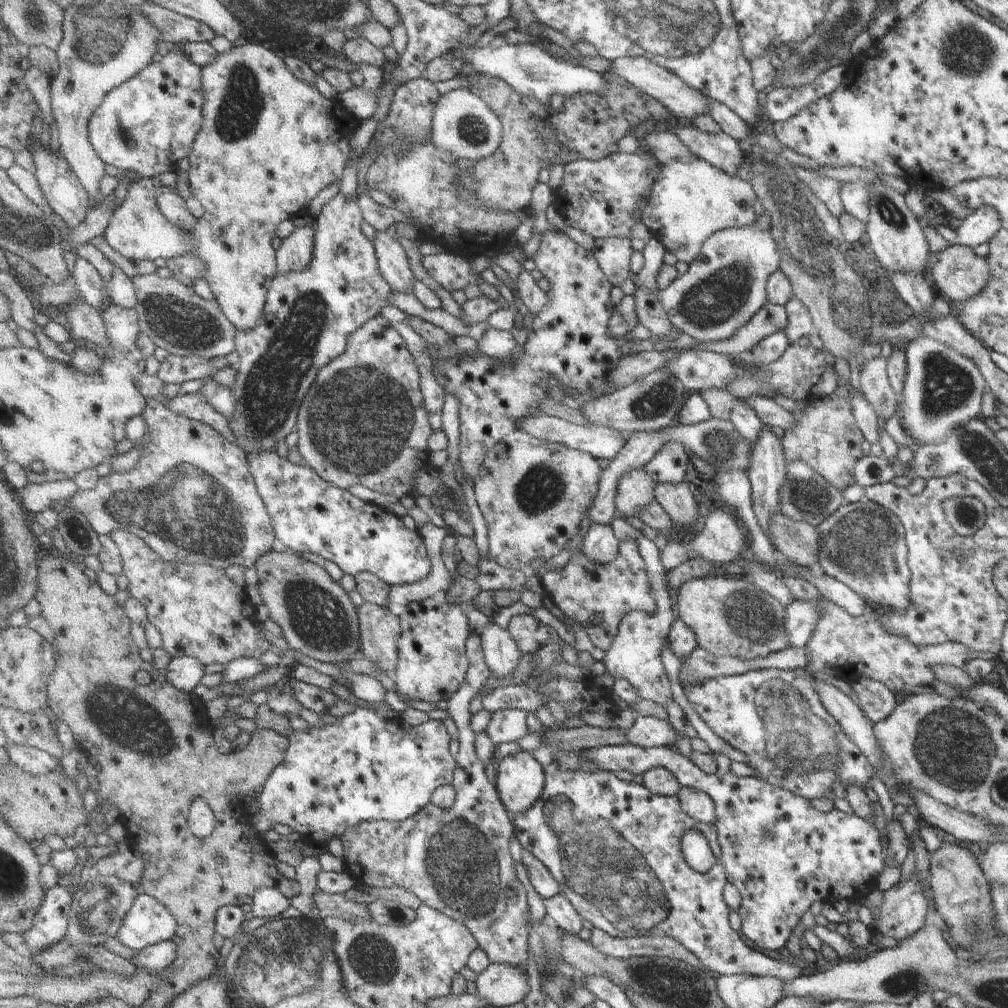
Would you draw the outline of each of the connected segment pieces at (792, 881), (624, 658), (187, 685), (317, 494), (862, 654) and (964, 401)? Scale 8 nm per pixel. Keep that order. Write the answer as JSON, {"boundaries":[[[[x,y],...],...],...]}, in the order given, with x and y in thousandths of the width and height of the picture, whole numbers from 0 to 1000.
{"boundaries":[[[[603,739],[600,741],[591,741],[579,743],[575,748],[582,754],[585,755],[588,759],[591,759],[591,762],[595,765],[607,765],[608,767],[621,764],[628,769],[636,768],[639,769],[644,764],[647,764],[649,761],[659,761],[665,763],[666,766],[670,768],[670,771],[673,772],[674,777],[677,781],[683,781],[689,785],[694,785],[695,787],[701,788],[703,793],[707,796],[708,799],[708,808],[709,814],[707,815],[709,822],[712,825],[711,835],[715,839],[715,848],[712,852],[712,857],[716,859],[718,866],[720,867],[721,876],[727,877],[733,886],[733,891],[735,891],[735,896],[733,902],[730,904],[731,908],[735,912],[735,923],[737,930],[740,933],[744,933],[747,937],[750,937],[753,940],[761,942],[770,942],[776,941],[781,936],[782,930],[785,928],[786,922],[794,916],[794,910],[796,907],[803,903],[803,900],[807,895],[814,894],[821,898],[826,898],[829,894],[834,894],[835,892],[841,895],[850,895],[852,892],[858,890],[861,886],[866,884],[869,881],[869,872],[875,864],[875,855],[881,856],[883,859],[892,860],[898,849],[900,847],[902,832],[898,829],[897,824],[894,819],[892,819],[892,814],[885,813],[882,822],[882,835],[879,843],[874,843],[872,838],[872,827],[868,819],[861,817],[859,814],[856,814],[850,810],[843,810],[833,806],[832,804],[826,802],[823,806],[813,807],[811,804],[807,803],[804,800],[803,795],[799,795],[793,790],[785,789],[776,783],[765,781],[763,778],[751,775],[748,771],[738,771],[731,772],[727,768],[722,767],[719,769],[701,769],[693,764],[693,760],[689,760],[686,754],[680,752],[671,745],[665,744],[664,740],[662,741],[645,741],[637,742],[629,739]]],[[[639,530],[631,536],[636,553],[641,559],[641,567],[646,581],[645,589],[651,598],[651,603],[649,607],[645,608],[636,605],[622,607],[616,613],[608,641],[600,648],[597,656],[605,669],[610,670],[612,674],[621,674],[637,693],[647,694],[657,700],[660,695],[667,695],[664,673],[660,669],[658,657],[656,657],[656,643],[658,643],[658,635],[662,636],[671,615],[668,613],[668,599],[666,599],[668,587],[663,577],[663,566],[656,558],[656,548],[652,544],[652,540]]],[[[172,652],[165,662],[166,674],[177,685],[192,687],[199,680],[205,663],[199,655],[192,652]]],[[[273,447],[247,451],[246,457],[256,488],[272,516],[275,538],[280,538],[295,550],[312,549],[318,552],[333,559],[343,569],[350,572],[355,568],[368,567],[386,580],[400,580],[416,577],[426,571],[428,558],[424,552],[424,544],[414,526],[406,526],[400,520],[399,514],[394,514],[392,510],[374,500],[356,496],[348,488],[325,480],[303,460],[293,462],[287,456],[277,454]]],[[[774,571],[787,596],[808,596],[812,600],[812,615],[804,630],[804,639],[799,641],[799,667],[814,667],[822,673],[831,673],[844,678],[856,673],[872,677],[888,691],[900,691],[916,686],[929,675],[925,662],[942,660],[953,662],[959,653],[960,644],[950,638],[934,640],[908,640],[899,632],[877,625],[866,610],[858,607],[848,613],[835,603],[819,595],[800,576]]],[[[912,333],[896,345],[900,366],[895,389],[890,396],[890,405],[894,416],[892,421],[896,428],[901,428],[904,435],[911,439],[930,439],[950,422],[972,413],[973,392],[977,379],[973,376],[970,366],[947,348],[931,341],[922,335]]]]}

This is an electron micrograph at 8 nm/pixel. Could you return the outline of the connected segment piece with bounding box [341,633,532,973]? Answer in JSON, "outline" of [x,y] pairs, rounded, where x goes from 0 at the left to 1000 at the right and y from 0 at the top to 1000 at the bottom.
{"outline":[[[468,628],[462,639],[466,663],[462,670],[462,678],[443,696],[446,712],[454,724],[455,746],[452,749],[454,762],[451,766],[450,778],[452,796],[446,804],[438,804],[427,797],[419,806],[402,814],[367,814],[347,822],[338,832],[341,841],[340,855],[344,864],[364,880],[395,880],[404,883],[416,891],[420,898],[456,914],[474,934],[474,941],[478,941],[488,955],[513,957],[520,965],[525,950],[525,932],[527,919],[527,903],[523,897],[521,881],[513,869],[511,855],[507,849],[507,831],[512,829],[509,810],[501,803],[492,780],[483,772],[483,758],[478,756],[472,742],[472,727],[468,722],[467,694],[475,688],[477,681],[489,671],[482,661],[479,644],[479,630]]]}

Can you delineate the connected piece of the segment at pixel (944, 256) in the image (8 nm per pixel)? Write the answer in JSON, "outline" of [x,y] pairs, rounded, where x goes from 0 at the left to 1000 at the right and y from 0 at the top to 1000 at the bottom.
{"outline":[[[941,242],[937,248],[930,250],[930,261],[925,266],[921,265],[920,276],[929,292],[940,300],[955,301],[974,290],[982,278],[982,267],[978,258],[967,254],[963,245]]]}

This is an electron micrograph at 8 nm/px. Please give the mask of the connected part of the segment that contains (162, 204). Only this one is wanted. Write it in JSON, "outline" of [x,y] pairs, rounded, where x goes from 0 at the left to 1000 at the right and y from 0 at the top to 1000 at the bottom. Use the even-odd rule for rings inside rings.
{"outline":[[[158,191],[156,199],[160,211],[166,219],[182,231],[189,231],[196,222],[196,217],[186,208],[186,202],[178,191]]]}

